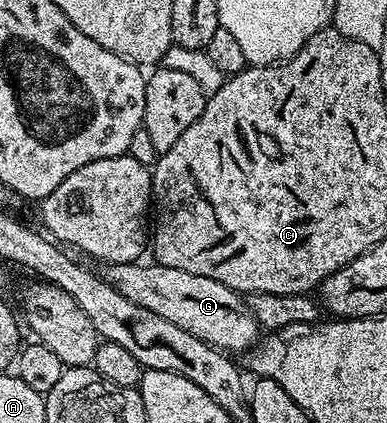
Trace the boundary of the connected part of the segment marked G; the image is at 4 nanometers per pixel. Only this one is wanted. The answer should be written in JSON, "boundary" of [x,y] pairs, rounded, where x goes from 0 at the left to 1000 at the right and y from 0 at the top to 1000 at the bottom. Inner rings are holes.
{"boundary":[[[354,619],[346,624],[282,624],[266,636],[264,650],[279,674],[315,704],[367,723],[377,733],[398,733],[408,752],[429,752],[429,761],[450,761],[450,771],[470,771],[481,790],[501,790],[501,799],[522,799],[545,823],[566,823],[592,837],[638,835],[674,801],[677,778],[651,747],[623,693],[574,667],[553,667],[553,657],[522,657],[522,648],[491,648],[481,638],[450,638],[450,629],[419,629],[401,619]]]}

